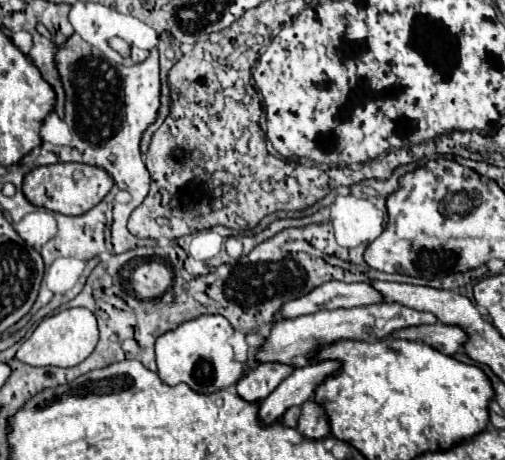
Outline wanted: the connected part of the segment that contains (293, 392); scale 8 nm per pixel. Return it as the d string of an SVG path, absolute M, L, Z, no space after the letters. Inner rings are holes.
M326 360L326 362L320 362L320 364L310 364L310 366L294 370L260 404L260 408L258 408L258 422L260 422L260 426L270 426L270 424L278 422L288 408L302 406L306 400L310 400L314 388L326 376L330 376L332 372L336 372L338 366L340 366L338 362Z

